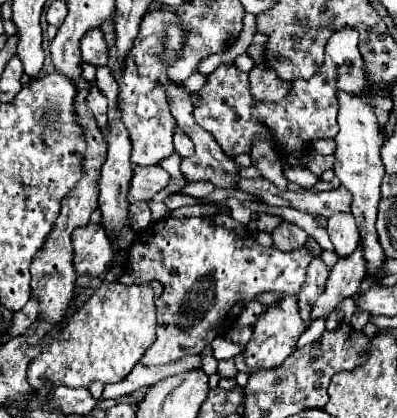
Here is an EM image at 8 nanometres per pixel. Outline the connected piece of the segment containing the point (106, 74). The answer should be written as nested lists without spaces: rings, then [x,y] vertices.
[[[108,66],[96,68],[96,86],[106,94],[106,98],[108,98],[108,119],[114,121],[117,117],[118,84],[114,82],[114,76],[110,74]]]

